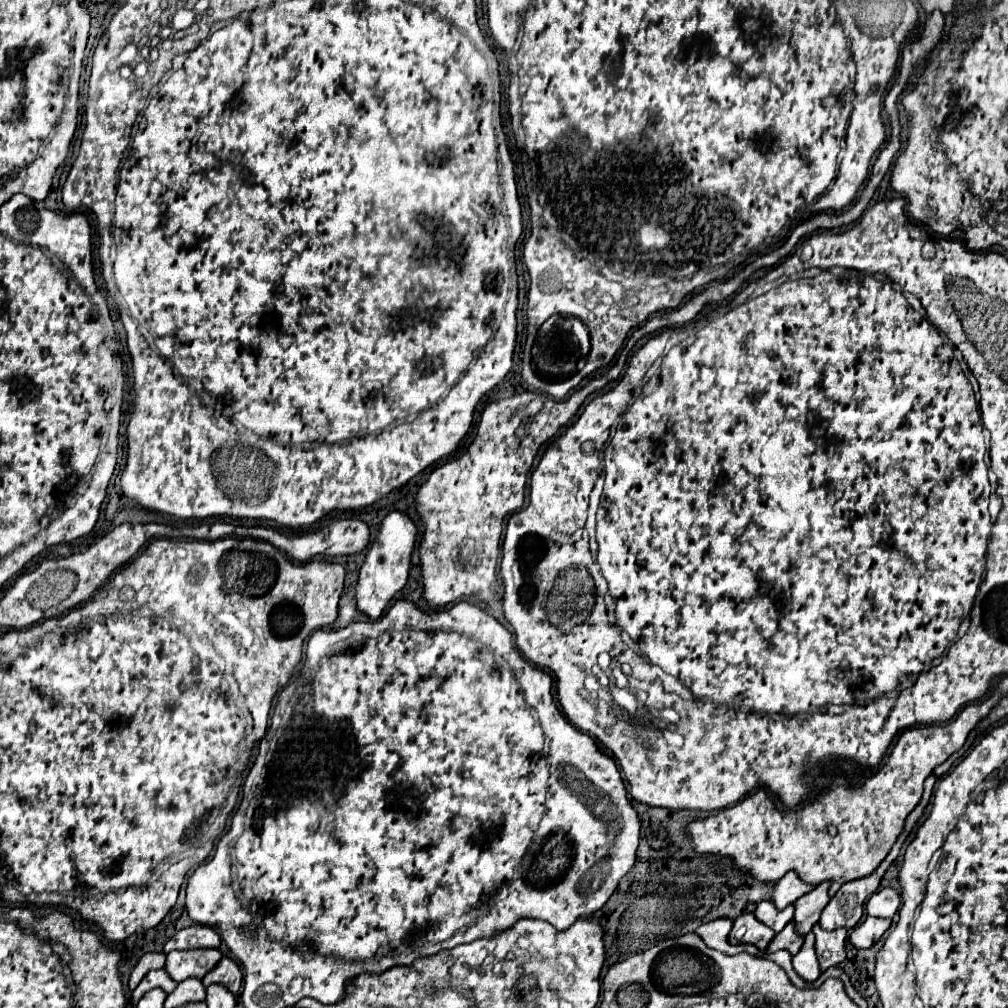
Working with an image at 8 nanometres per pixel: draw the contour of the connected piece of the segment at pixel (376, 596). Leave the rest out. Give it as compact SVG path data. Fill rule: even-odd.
M390 512L372 540L364 564L360 566L360 576L356 582L356 608L366 614L370 620L378 620L386 608L386 604L394 598L398 590L404 588L410 570L410 556L416 544L416 526L414 522L402 512Z

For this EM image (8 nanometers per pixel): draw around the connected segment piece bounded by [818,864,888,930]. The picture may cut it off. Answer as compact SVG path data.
M880 864L878 870L864 878L864 880L854 880L844 884L836 896L828 902L820 916L820 926L824 930L836 930L836 928L854 928L864 912L866 900L878 890L880 880L886 872L886 864Z

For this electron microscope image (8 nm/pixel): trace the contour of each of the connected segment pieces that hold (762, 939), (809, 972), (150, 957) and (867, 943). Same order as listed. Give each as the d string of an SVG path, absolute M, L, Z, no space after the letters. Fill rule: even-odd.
M742 914L740 918L736 918L734 920L734 926L732 926L732 930L730 930L730 934L728 934L728 942L730 944L738 944L738 942L744 942L744 944L754 944L758 950L766 950L766 946L770 944L770 940L774 938L774 932L768 928L768 926L764 926L764 924L760 924L756 918L754 918L754 914ZM744 928L744 934L740 936L738 932Z
M812 932L804 936L804 944L800 948L800 952L792 958L794 970L806 980L806 982L814 982L820 976L820 966L814 954L814 936Z
M148 952L148 954L144 954L144 956L138 960L138 964L136 964L136 968L132 970L132 974L130 974L130 982L128 982L130 990L134 990L134 988L140 984L140 980L142 980L150 970L156 970L156 968L164 968L164 954L158 954L158 952Z
M868 916L862 924L858 924L852 934L850 934L850 942L856 948L870 948L874 942L878 942L882 938L882 934L890 928L892 918L872 918Z

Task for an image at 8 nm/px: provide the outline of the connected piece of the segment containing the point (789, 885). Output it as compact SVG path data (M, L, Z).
M788 872L784 878L780 878L780 880L776 882L770 900L774 902L774 906L776 906L778 910L784 910L788 904L796 902L802 894L810 892L812 888L814 888L814 886L804 884L804 882L796 876L796 872Z

